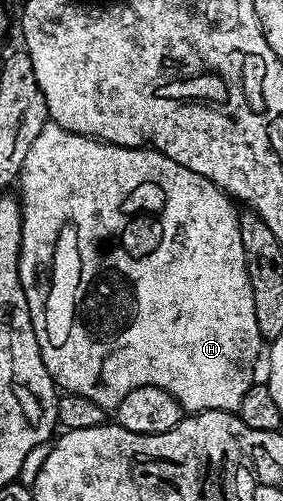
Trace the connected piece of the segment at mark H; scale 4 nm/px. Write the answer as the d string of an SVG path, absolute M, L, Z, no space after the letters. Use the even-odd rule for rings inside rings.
M48 121L37 133L37 141L25 157L25 165L17 180L17 198L23 208L23 232L19 254L19 276L29 301L31 324L35 327L39 348L56 388L68 395L89 397L105 409L118 407L119 402L141 385L157 385L174 397L184 412L229 411L238 412L241 399L256 382L255 362L260 362L265 340L257 329L253 313L253 289L249 285L245 249L241 249L239 211L230 195L213 181L177 165L168 155L142 147L118 147L61 129L61 125Z

